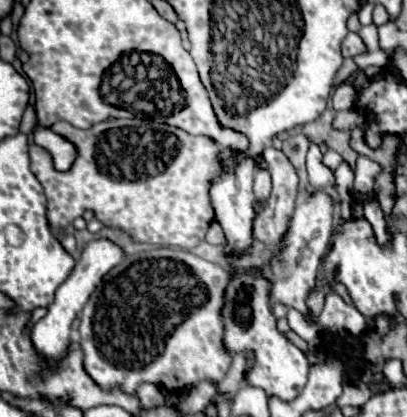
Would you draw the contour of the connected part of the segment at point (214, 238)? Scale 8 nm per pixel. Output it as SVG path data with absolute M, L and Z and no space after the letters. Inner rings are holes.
M213 221L213 223L211 223L211 227L209 227L209 231L207 231L205 241L207 241L207 243L211 243L211 245L223 245L223 243L225 243L225 235L223 235L223 231L221 231L221 227L219 227L219 223L217 223L217 221Z

